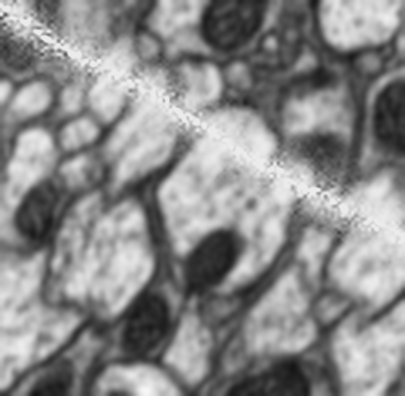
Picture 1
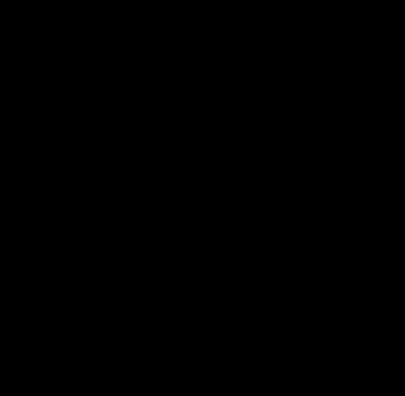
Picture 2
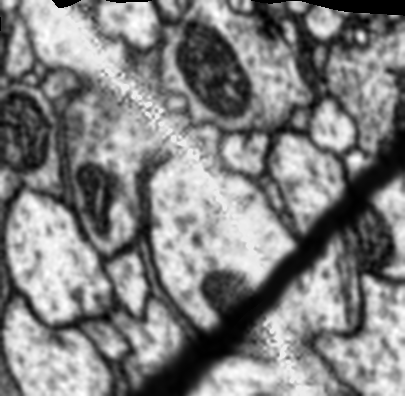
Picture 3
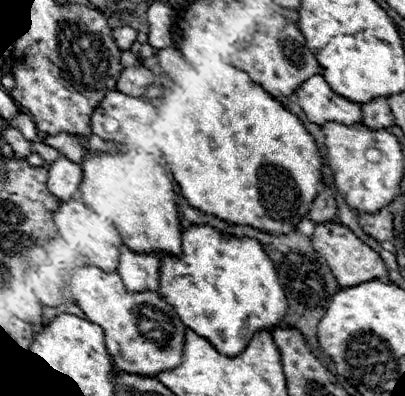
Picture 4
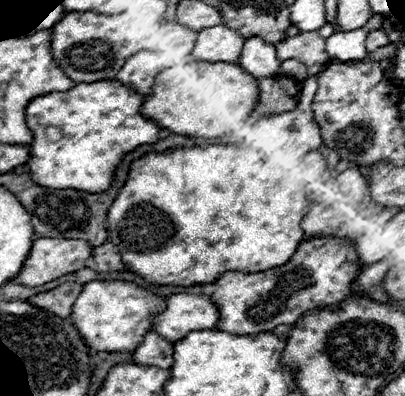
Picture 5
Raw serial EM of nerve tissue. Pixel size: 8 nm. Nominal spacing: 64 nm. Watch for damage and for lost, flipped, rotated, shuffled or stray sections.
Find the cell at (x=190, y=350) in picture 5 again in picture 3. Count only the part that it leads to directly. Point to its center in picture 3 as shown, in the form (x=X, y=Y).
(x=51, y=264)

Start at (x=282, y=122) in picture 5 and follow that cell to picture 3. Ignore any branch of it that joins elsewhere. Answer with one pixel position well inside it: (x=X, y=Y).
(x=244, y=153)

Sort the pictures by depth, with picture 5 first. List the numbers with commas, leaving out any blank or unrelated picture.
5, 4, 1, 3

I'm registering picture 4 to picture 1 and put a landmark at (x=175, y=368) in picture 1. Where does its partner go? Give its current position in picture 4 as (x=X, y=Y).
(x=353, y=272)

